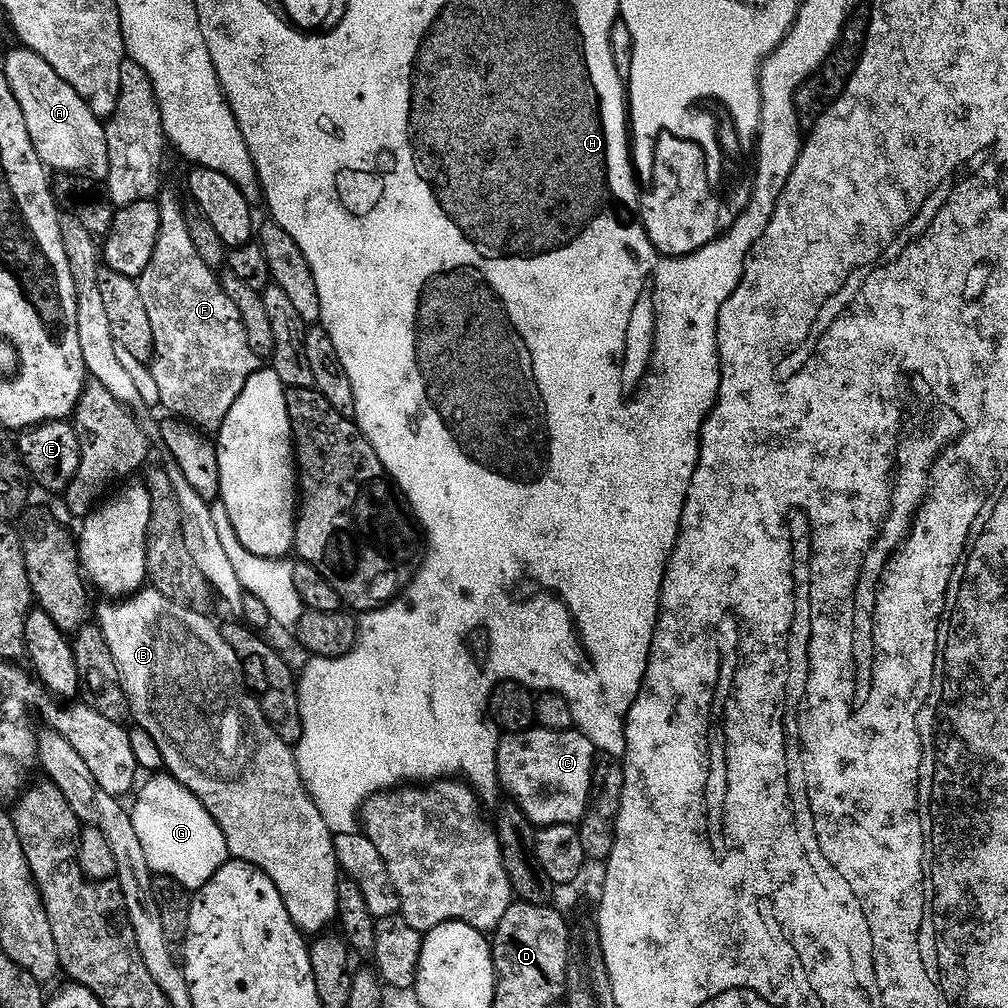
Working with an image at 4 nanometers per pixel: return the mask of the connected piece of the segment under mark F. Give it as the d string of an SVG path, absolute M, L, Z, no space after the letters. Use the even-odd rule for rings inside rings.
M164 186L161 187L158 193L156 205L158 206L158 238L154 242L154 254L150 254L150 262L143 274L138 278L138 283L142 294L142 303L146 305L146 314L150 317L150 330L154 330L154 346L152 347L150 367L154 374L154 383L158 386L159 407L168 411L165 413L186 420L201 430L209 430L208 428L218 430L222 426L230 406L234 406L234 398L238 398L238 394L242 394L242 386L246 386L246 378L250 378L250 374L254 374L257 368L261 367L262 360L261 357L254 354L254 350L250 350L250 342L246 338L246 330L242 326L242 314L238 314L238 306L224 292L221 277L217 275L213 268L206 266L206 262L202 262L202 258L198 255L198 250L194 250L194 242L190 238L190 230L186 230L186 218L184 217L182 200L176 197L174 189Z

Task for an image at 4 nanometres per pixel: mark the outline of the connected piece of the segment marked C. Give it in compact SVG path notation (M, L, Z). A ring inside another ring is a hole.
M533 726L521 732L505 731L496 751L496 778L501 789L509 792L511 803L517 804L534 826L546 824L576 824L584 815L594 781L592 766L594 749L590 738L575 727L566 730L550 730Z

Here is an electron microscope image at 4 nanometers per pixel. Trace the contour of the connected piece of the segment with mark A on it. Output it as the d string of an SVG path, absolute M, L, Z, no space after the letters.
M15 46L4 56L2 74L22 110L22 118L26 118L26 130L32 139L34 150L44 167L56 174L71 174L73 177L89 176L92 180L103 181L108 174L108 151L106 150L106 134L101 117L95 116L86 106L86 102L71 86L29 48Z

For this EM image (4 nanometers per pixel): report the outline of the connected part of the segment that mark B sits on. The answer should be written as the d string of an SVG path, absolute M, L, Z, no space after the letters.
M151 586L141 588L138 595L127 602L104 603L108 604L98 605L97 603L95 605L95 623L106 638L106 644L116 662L116 669L120 673L122 686L128 690L128 696L132 699L132 716L136 719L135 723L148 731L150 738L154 738L154 742L158 744L167 775L175 778L182 786L186 786L186 790L193 792L198 798L198 802L202 802L202 806L206 806L206 810L219 826L222 838L226 840L229 857L250 862L258 870L262 870L262 874L266 874L266 878L270 878L270 882L274 882L278 894L282 894L282 906L286 906L286 914L290 914L294 926L304 934L309 934L308 932L312 932L311 934L323 933L327 929L324 927L336 920L338 867L332 845L334 834L326 826L326 822L322 822L322 814L318 814L318 806L314 806L312 796L306 790L306 786L298 774L293 745L287 744L266 718L260 701L256 699L256 693L248 687L248 679L244 676L244 665L240 663L238 654L234 650L230 650L230 642L226 642L226 638L222 638L220 624L217 621L212 621L211 615L196 613L186 605L180 605L178 602L164 597Z

